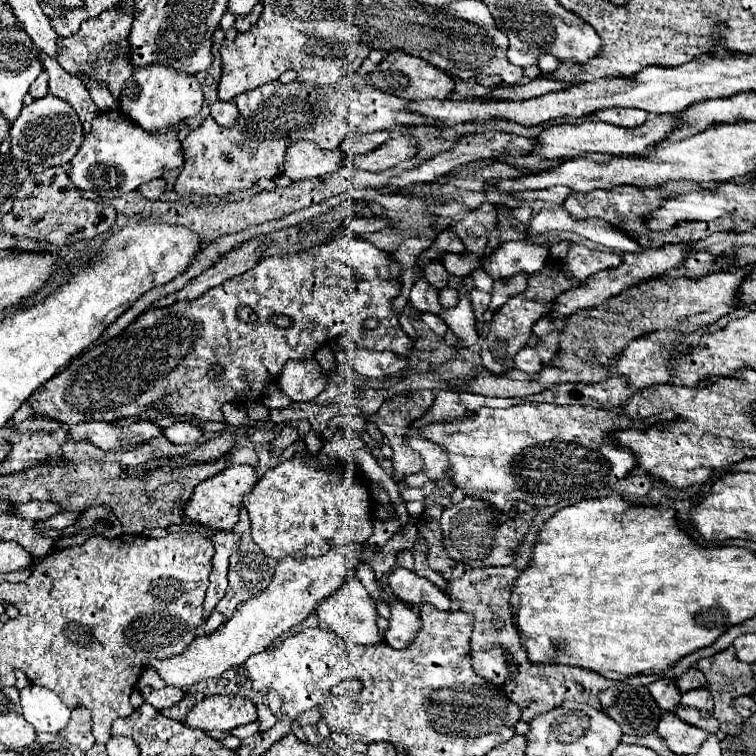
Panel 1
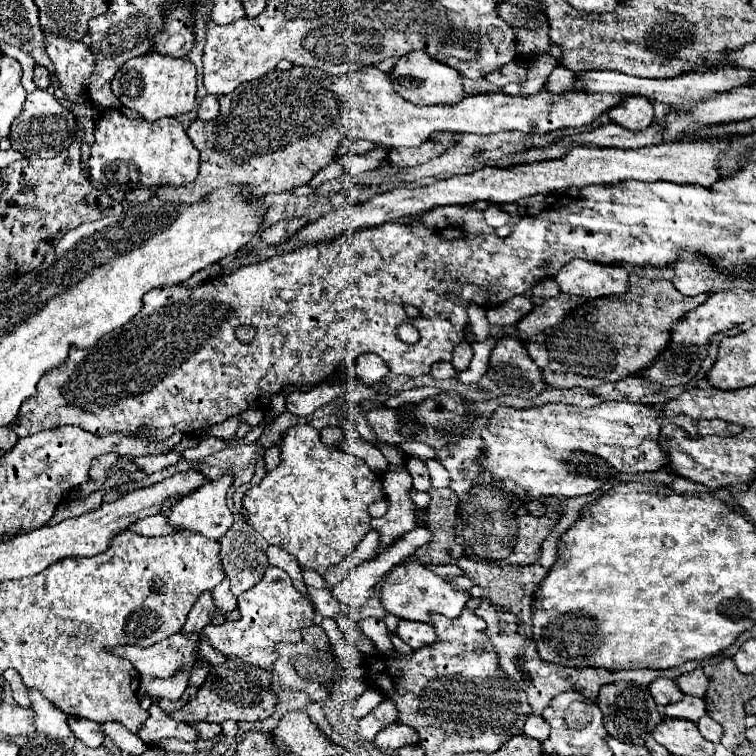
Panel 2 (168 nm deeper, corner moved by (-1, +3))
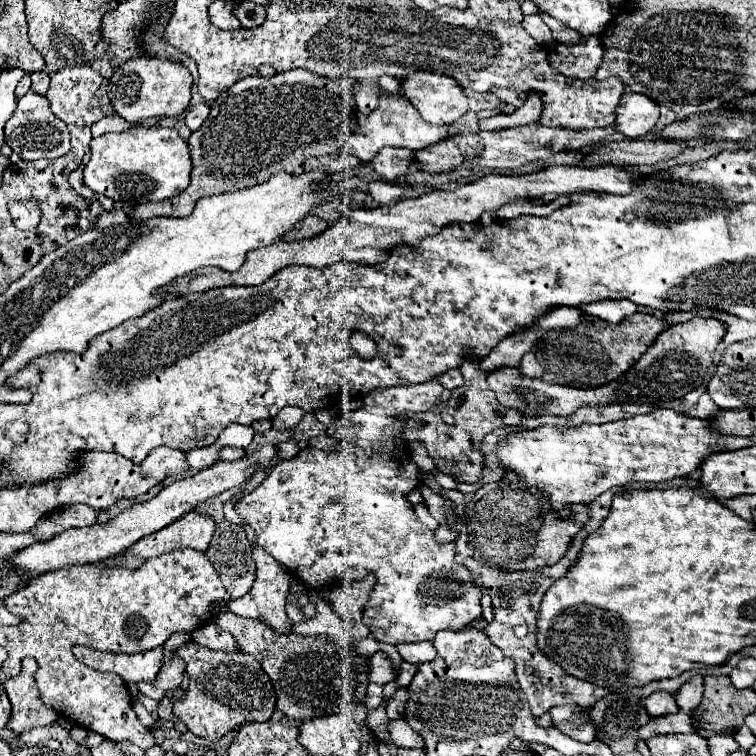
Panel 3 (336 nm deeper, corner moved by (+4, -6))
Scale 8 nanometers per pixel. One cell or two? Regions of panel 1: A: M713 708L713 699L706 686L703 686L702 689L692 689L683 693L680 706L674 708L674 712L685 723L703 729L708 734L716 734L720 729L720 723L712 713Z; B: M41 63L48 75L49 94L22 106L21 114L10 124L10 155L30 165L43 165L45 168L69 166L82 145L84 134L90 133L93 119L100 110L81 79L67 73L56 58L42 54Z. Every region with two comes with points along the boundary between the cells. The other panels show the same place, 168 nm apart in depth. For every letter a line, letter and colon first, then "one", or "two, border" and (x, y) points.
A: two, border (680, 706), (696, 708), (711, 711)
B: two, border (49, 92), (64, 100), (74, 110), (84, 133)

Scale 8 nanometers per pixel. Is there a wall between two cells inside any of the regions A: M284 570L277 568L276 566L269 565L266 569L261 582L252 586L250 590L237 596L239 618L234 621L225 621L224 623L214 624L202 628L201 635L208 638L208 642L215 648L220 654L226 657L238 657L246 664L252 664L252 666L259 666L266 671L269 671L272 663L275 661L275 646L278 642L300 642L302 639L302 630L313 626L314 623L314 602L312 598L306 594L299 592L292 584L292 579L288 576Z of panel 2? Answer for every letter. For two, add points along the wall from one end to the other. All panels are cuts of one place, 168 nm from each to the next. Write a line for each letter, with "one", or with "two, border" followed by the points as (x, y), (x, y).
A: one

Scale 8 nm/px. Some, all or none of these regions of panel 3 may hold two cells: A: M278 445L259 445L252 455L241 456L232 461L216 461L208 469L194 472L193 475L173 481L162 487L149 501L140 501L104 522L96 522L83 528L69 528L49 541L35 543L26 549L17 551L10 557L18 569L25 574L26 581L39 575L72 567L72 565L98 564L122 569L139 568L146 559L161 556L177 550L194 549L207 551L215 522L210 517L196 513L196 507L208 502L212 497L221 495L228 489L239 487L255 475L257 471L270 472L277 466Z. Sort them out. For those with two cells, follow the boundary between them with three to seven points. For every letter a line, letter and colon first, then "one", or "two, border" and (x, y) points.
A: two, border (195, 510), (192, 509), (163, 528), (146, 537), (142, 537), (122, 552), (98, 562)

